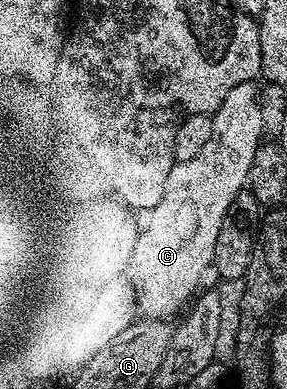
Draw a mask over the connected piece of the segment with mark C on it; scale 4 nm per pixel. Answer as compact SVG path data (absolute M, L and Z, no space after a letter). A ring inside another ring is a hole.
M241 83L236 85L236 89L229 91L228 97L224 97L224 101L212 116L214 124L212 137L208 137L208 145L204 145L204 149L200 149L200 153L196 153L192 161L175 162L172 173L168 173L168 181L164 185L160 202L145 216L146 223L144 219L141 224L136 245L130 254L131 271L128 279L132 284L137 310L145 318L170 319L173 311L199 290L198 282L201 281L202 274L211 270L216 237L220 237L220 225L234 198L247 186L252 157L256 157L256 149L264 139L262 107L258 104L256 88L254 83Z

